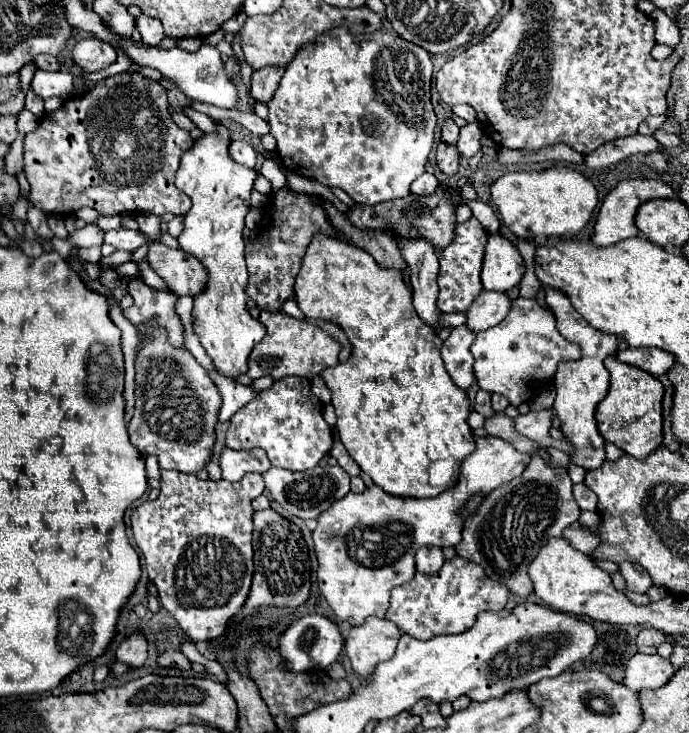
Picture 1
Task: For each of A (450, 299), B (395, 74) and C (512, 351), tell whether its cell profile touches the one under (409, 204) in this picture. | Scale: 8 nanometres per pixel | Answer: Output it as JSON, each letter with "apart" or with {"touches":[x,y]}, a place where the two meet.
{"A":{"touches":[451,239]},"B":{"touches":[382,201]},"C":"apart"}

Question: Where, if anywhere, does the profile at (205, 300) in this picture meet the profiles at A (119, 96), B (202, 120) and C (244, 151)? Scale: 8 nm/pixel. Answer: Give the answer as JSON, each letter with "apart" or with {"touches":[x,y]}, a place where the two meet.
{"A":{"touches":[177,187]},"B":{"touches":[212,131]},"C":{"touches":[234,159]}}

